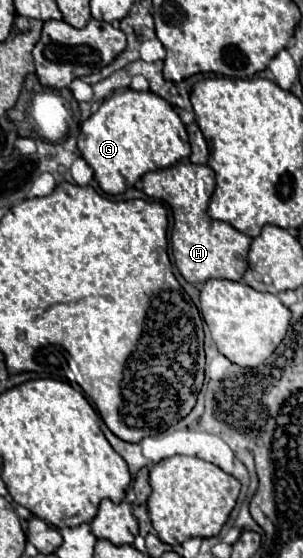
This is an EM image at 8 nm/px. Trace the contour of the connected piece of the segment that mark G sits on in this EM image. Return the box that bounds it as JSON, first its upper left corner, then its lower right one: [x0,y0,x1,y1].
[77,88,191,196]

